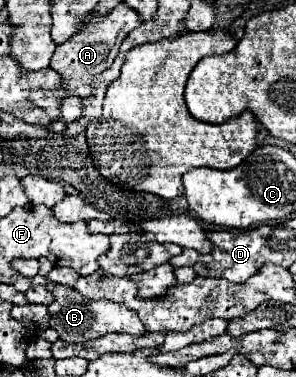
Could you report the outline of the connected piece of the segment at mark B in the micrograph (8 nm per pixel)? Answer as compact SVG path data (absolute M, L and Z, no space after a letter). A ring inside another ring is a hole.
M48 285L50 293L54 295L54 303L48 305L50 311L50 327L58 331L60 339L66 343L80 343L88 339L102 337L106 333L130 333L130 335L144 335L146 329L142 327L142 321L138 319L136 311L130 311L122 307L120 303L112 301L90 301L84 295L80 295L76 289L64 287L64 285Z

